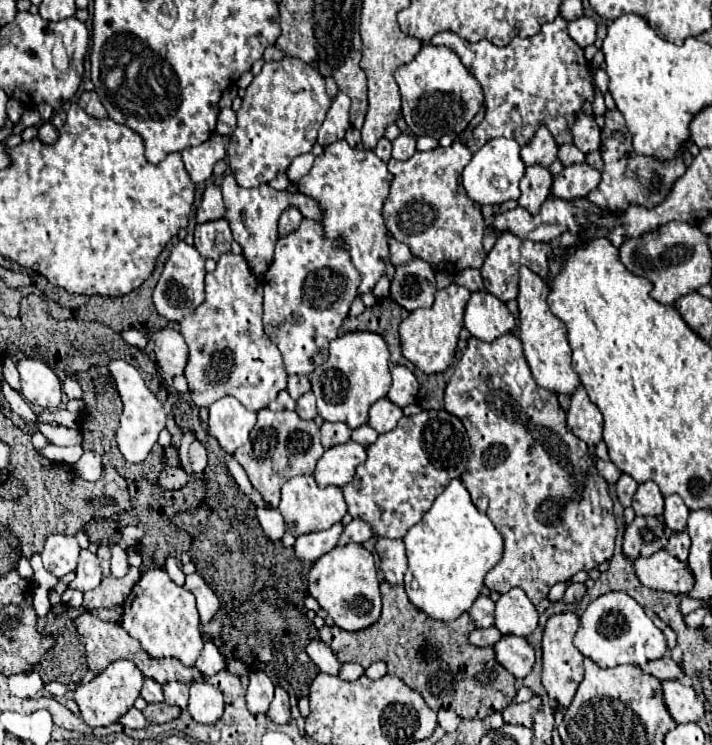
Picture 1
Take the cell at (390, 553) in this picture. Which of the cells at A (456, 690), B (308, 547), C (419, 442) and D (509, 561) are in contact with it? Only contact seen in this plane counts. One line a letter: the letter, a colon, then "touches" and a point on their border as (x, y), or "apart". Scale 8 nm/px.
A: touches (393, 584)
B: apart
C: touches (390, 538)
D: apart

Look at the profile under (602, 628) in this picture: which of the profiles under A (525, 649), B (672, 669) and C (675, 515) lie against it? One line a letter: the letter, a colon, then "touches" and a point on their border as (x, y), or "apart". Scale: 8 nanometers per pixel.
A: apart
B: touches (654, 659)
C: apart

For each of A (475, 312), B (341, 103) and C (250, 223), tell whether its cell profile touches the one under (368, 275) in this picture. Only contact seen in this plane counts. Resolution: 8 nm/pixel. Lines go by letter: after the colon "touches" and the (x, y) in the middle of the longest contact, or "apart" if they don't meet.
A: apart
B: touches (334, 141)
C: touches (315, 201)

